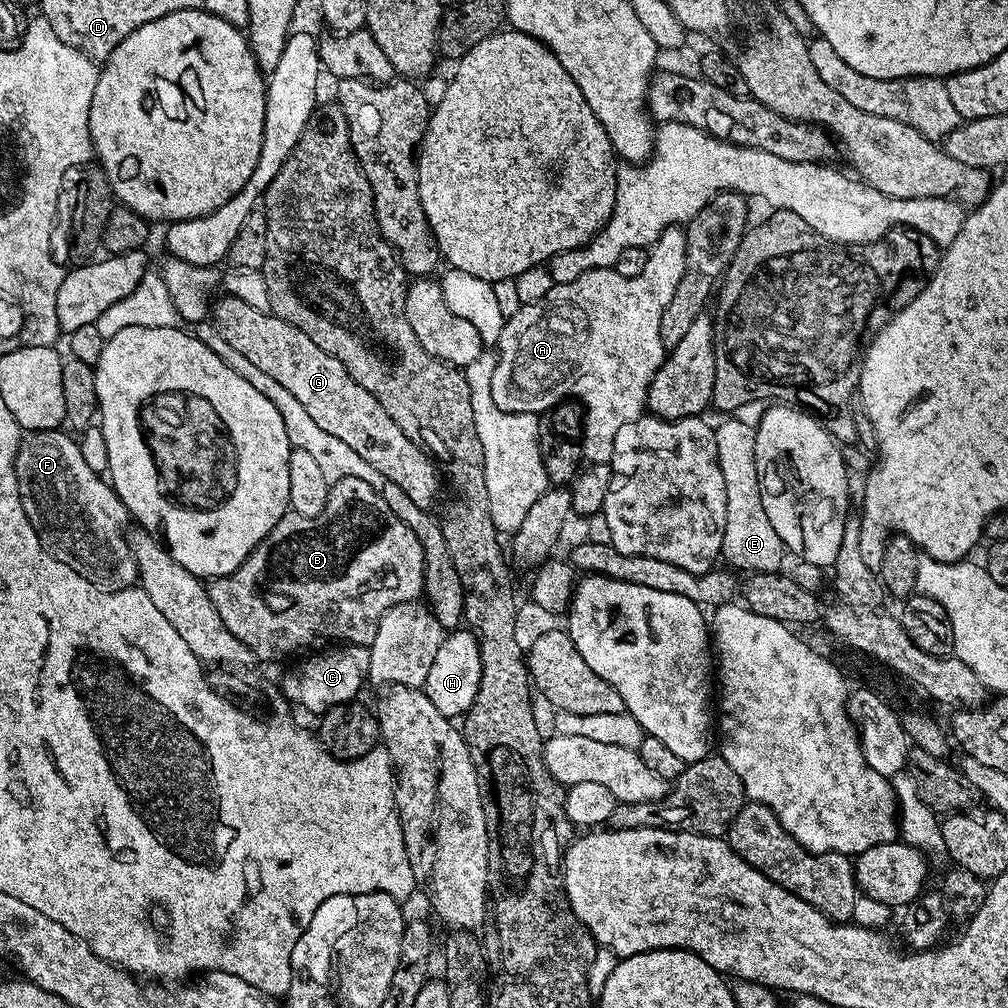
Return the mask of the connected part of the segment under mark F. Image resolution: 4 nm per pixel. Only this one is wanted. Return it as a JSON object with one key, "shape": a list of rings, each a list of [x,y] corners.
{"shape":[[[51,428],[21,435],[16,455],[16,492],[20,495],[22,510],[26,510],[26,518],[34,526],[44,547],[58,558],[58,562],[70,566],[70,570],[86,578],[86,582],[97,584],[105,590],[133,587],[138,577],[126,535],[130,524],[128,507],[118,498],[111,483],[103,475],[90,470],[82,458],[79,443],[75,439],[71,440],[67,434],[67,431]]]}

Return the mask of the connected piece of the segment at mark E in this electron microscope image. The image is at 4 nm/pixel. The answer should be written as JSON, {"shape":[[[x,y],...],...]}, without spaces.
{"shape":[[[740,418],[721,419],[724,421],[714,428],[718,462],[722,466],[722,478],[726,478],[726,530],[722,538],[722,560],[725,565],[741,573],[744,571],[744,574],[778,572],[785,567],[786,549],[762,507],[758,470],[754,462],[756,430],[751,423],[748,425],[746,421],[736,419]]]}

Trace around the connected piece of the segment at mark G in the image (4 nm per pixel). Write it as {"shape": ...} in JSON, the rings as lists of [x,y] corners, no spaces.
{"shape":[[[224,294],[221,297],[211,305],[210,316],[220,329],[222,338],[230,342],[238,354],[246,354],[258,370],[270,374],[278,386],[290,390],[322,430],[334,434],[334,438],[342,438],[342,442],[366,458],[366,462],[370,462],[387,483],[406,490],[410,502],[431,509],[432,503],[440,496],[441,469],[419,444],[402,434],[398,422],[382,410],[378,398],[374,398],[370,390],[358,386],[346,366],[342,366],[334,354],[326,354],[326,350],[322,350],[318,342],[313,342],[310,334],[302,334],[298,326],[273,316],[271,311],[258,310],[236,296]]]}

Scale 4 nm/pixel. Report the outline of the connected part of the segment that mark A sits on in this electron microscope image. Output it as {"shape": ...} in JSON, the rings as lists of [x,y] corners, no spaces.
{"shape":[[[677,226],[666,228],[664,233],[650,245],[646,270],[642,270],[642,274],[638,274],[638,278],[622,278],[622,274],[618,274],[615,268],[595,268],[589,272],[582,273],[578,278],[574,278],[574,282],[552,284],[549,287],[549,292],[541,300],[536,300],[533,304],[522,305],[513,316],[511,313],[505,319],[504,329],[501,331],[498,351],[496,352],[494,378],[490,384],[490,394],[494,398],[494,402],[498,402],[498,406],[507,412],[543,414],[556,404],[572,398],[568,396],[577,396],[588,407],[588,420],[586,416],[582,424],[584,460],[588,464],[611,464],[612,455],[614,454],[614,438],[618,434],[618,430],[622,430],[622,426],[627,420],[636,420],[638,417],[645,415],[650,382],[654,378],[656,371],[659,370],[660,365],[663,364],[666,355],[666,349],[662,346],[662,338],[660,337],[662,310],[670,303],[670,298],[674,298],[674,290],[678,290],[678,282],[685,270],[686,231],[683,227]]]}

